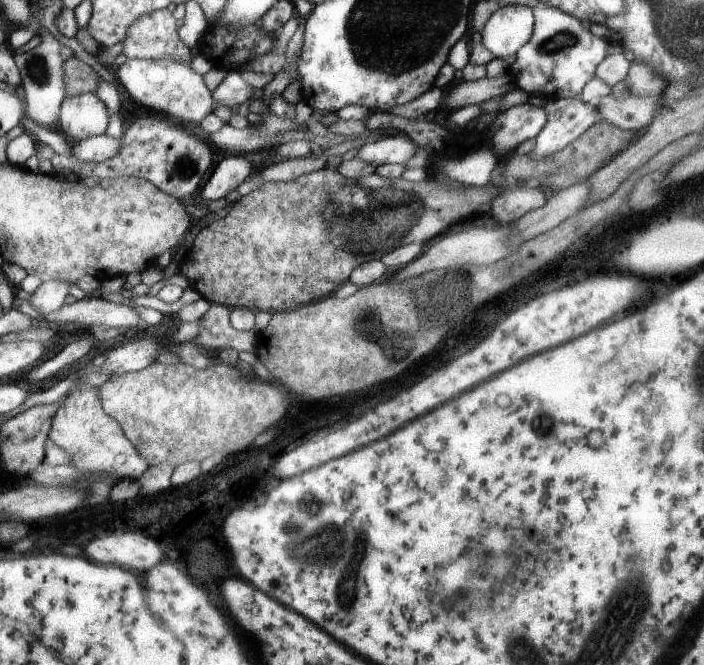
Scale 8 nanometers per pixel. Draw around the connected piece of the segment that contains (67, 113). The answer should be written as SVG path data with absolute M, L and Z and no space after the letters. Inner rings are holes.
M94 93L71 95L60 102L57 115L59 126L70 144L88 136L103 135L108 112Z

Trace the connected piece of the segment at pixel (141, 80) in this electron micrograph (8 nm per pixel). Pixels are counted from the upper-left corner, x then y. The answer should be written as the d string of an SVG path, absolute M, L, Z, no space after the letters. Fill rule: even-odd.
M171 57L168 59L125 59L123 64L117 68L118 84L133 100L137 100L139 104L143 104L147 108L153 108L155 113L163 112L165 115L177 118L178 121L181 120L196 125L207 113L211 113L213 106L210 90L203 82L202 75L195 73L189 67L189 64L190 62L181 62Z

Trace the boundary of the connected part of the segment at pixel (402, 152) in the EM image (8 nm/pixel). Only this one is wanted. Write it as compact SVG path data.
M405 135L388 136L359 147L355 157L372 167L387 163L402 163L413 156L417 144Z

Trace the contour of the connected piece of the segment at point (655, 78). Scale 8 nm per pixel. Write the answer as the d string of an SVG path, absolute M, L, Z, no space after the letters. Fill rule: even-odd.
M632 62L629 65L625 81L628 85L629 95L658 96L663 93L668 82L658 75L647 63Z

